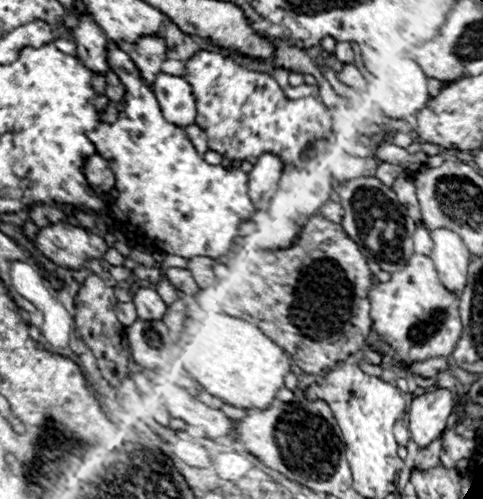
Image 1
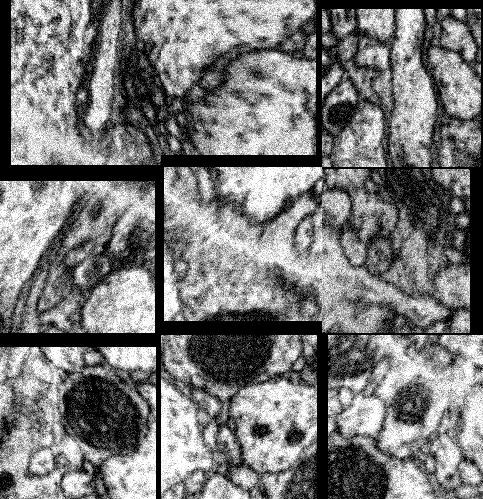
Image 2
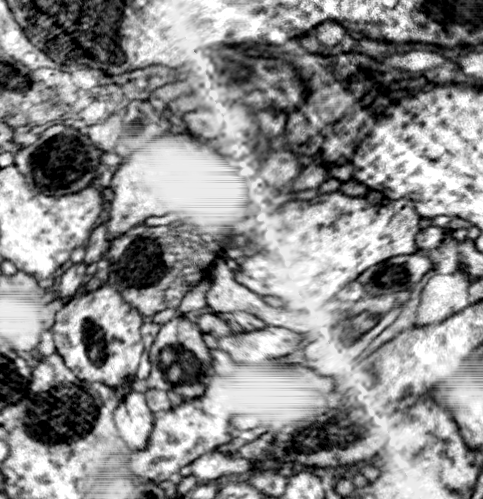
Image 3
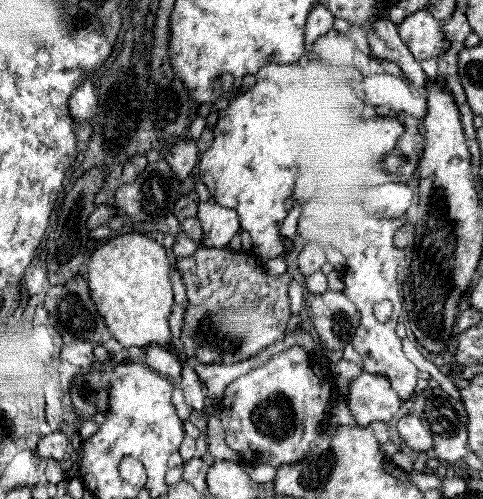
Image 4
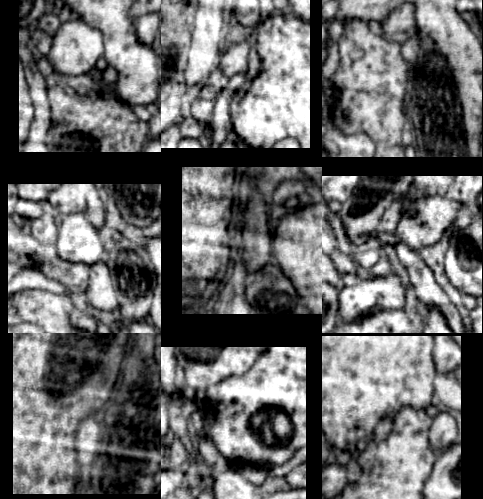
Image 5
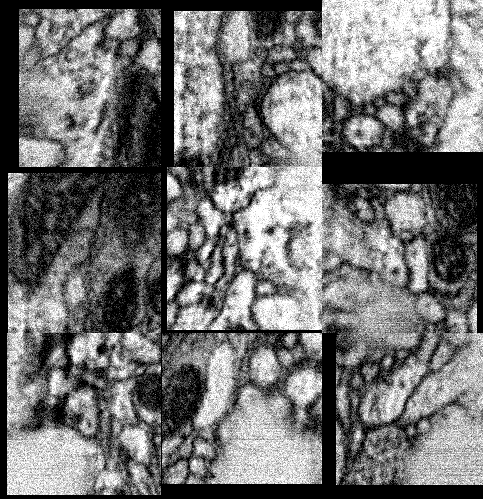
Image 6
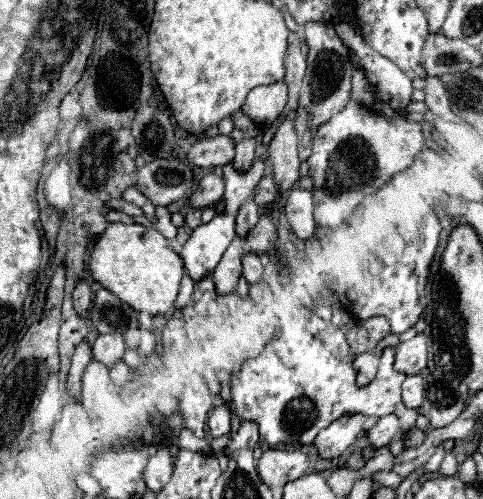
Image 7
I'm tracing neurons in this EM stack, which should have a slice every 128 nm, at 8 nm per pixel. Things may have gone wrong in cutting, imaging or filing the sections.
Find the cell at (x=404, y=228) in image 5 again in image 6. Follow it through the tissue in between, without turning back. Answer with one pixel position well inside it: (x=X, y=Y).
(x=135, y=349)

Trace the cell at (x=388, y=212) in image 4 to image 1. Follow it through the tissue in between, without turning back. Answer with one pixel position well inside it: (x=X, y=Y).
(x=266, y=173)

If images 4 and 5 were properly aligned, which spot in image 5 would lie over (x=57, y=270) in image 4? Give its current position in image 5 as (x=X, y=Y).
(x=248, y=250)

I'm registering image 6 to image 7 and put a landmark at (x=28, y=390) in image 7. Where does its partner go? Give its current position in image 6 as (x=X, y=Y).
(x=198, y=381)

